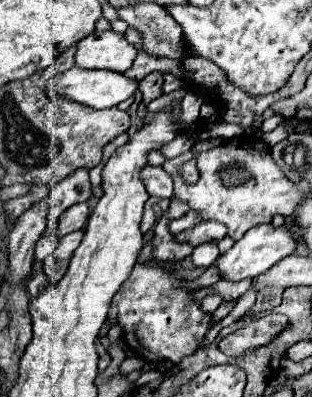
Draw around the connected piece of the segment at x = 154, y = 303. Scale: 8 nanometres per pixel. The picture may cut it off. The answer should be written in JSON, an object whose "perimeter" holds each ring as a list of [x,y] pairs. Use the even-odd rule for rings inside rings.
{"perimeter":[[[136,265],[130,277],[122,283],[120,291],[114,295],[110,305],[108,323],[120,323],[126,341],[134,347],[138,339],[138,355],[146,361],[172,361],[180,363],[186,355],[192,355],[208,329],[212,327],[212,317],[204,315],[198,303],[190,301],[192,293],[182,287],[182,281],[174,273],[162,267]]]}

